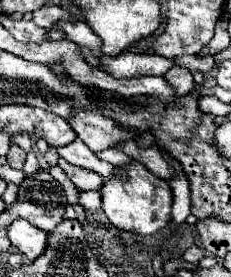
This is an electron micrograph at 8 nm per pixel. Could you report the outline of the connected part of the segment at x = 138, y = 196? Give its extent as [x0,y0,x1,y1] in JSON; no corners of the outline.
[101,162,173,236]

